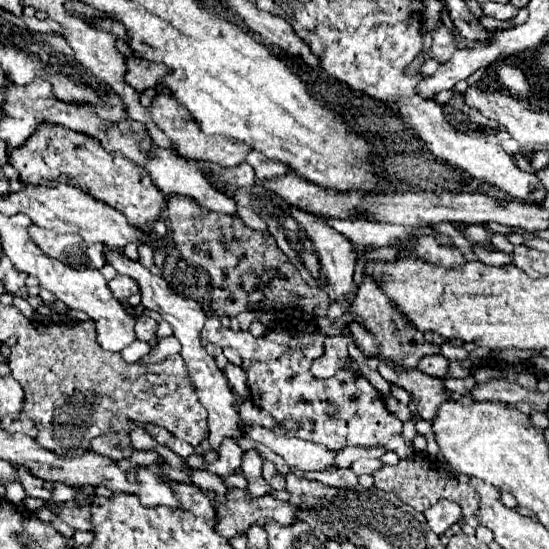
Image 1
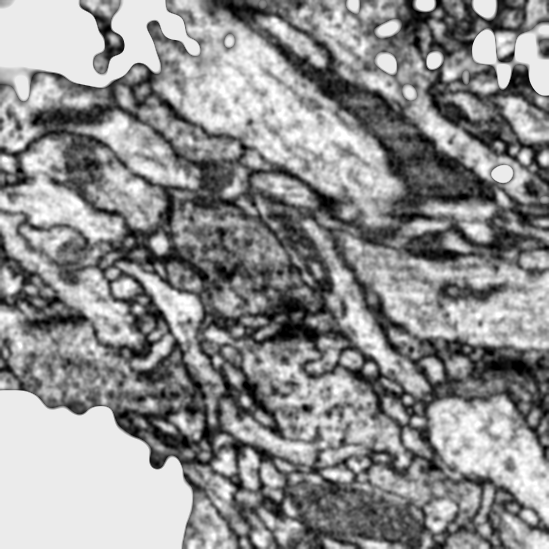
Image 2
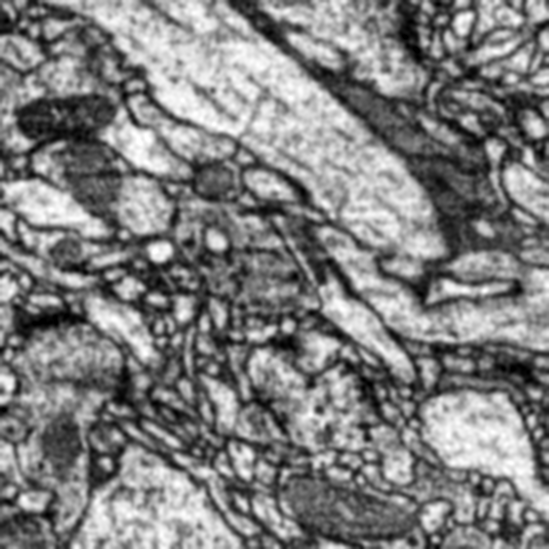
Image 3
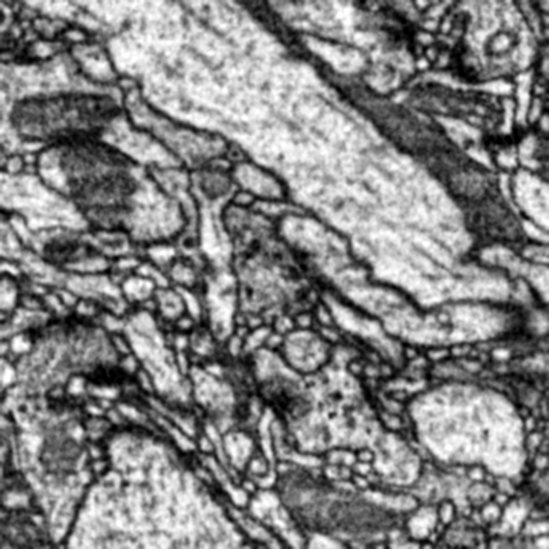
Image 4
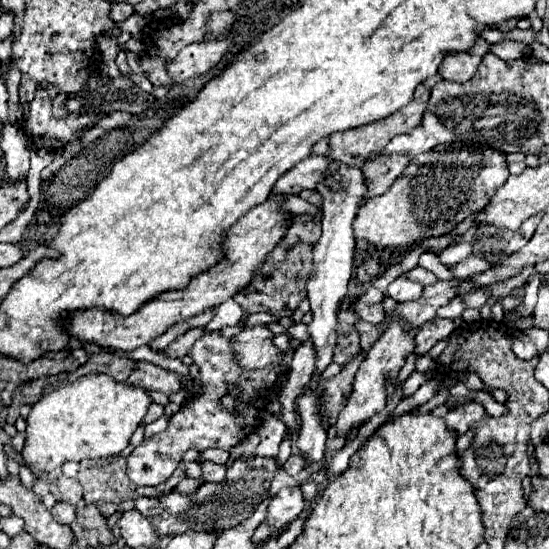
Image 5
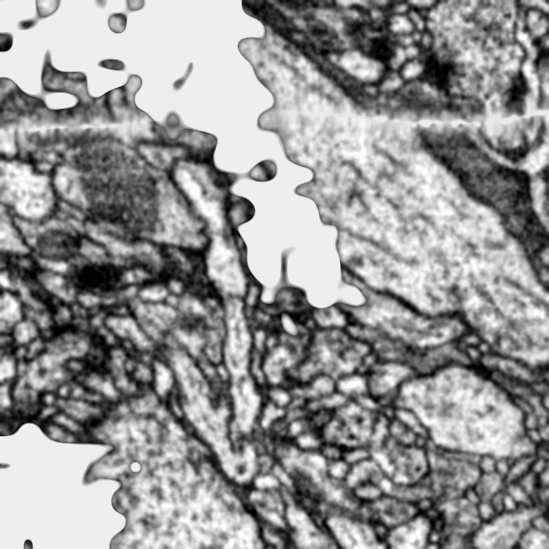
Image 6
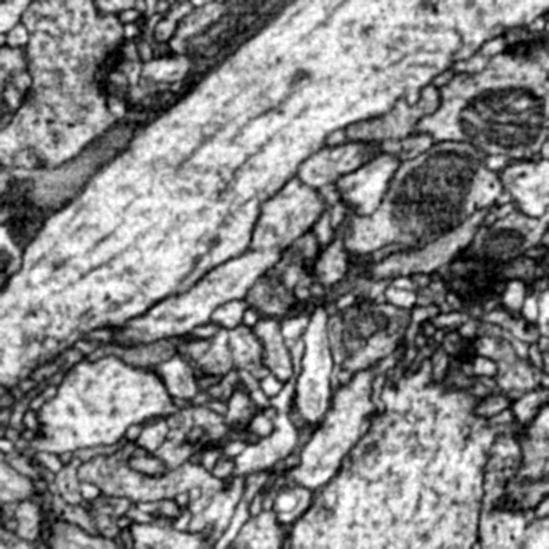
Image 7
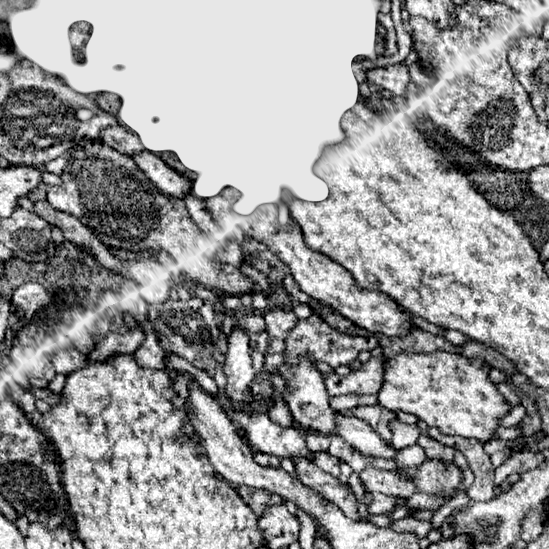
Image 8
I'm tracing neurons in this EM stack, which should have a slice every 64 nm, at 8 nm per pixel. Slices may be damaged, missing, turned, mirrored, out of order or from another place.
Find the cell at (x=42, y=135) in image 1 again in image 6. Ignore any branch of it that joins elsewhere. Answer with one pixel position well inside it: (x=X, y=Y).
(x=124, y=195)

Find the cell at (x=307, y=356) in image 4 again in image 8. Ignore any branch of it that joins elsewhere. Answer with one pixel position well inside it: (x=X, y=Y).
(x=279, y=323)

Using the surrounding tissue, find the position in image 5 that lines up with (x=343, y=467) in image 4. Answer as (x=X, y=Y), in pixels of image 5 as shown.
(x=205, y=467)

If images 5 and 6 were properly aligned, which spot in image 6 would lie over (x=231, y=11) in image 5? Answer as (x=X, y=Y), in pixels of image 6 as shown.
(x=309, y=12)

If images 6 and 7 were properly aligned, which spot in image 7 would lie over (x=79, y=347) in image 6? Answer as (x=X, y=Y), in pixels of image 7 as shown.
(x=477, y=348)

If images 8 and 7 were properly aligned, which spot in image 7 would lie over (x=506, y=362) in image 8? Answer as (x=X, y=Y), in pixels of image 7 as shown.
(x=47, y=365)

